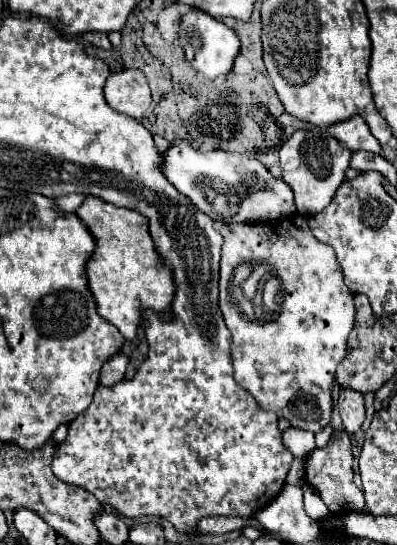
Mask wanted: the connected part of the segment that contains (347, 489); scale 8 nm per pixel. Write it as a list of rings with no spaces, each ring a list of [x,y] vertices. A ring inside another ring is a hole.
[[[334,431],[324,447],[314,449],[306,457],[306,483],[322,497],[322,501],[334,515],[346,515],[364,509],[364,495],[354,485],[352,475],[352,441],[350,435],[344,431]]]

